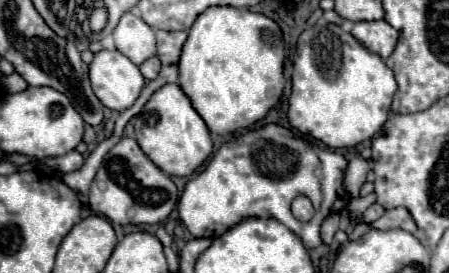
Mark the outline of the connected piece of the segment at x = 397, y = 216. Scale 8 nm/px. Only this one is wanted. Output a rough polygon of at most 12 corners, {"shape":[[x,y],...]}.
{"shape":[[407,208],[387,210],[373,228],[403,228],[419,234]]}

